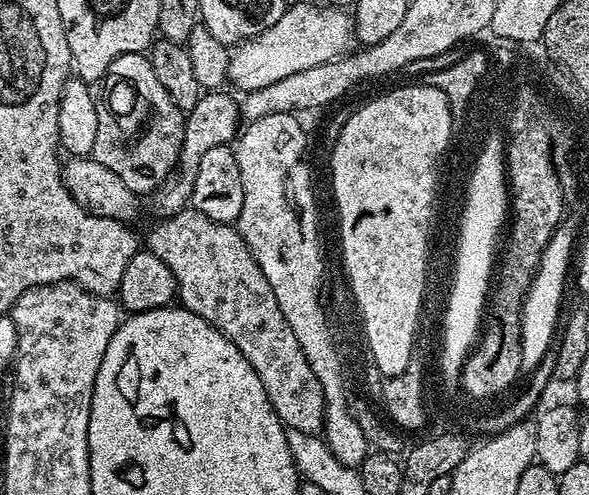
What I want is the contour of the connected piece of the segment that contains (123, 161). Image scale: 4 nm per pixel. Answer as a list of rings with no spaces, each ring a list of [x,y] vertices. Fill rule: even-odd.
[[[140,52],[120,54],[120,58],[108,66],[100,87],[102,96],[100,92],[92,158],[108,166],[108,170],[112,170],[112,174],[116,174],[120,182],[135,194],[157,192],[177,169],[186,125],[184,113],[172,98],[168,98],[168,90],[160,86],[149,55]]]

